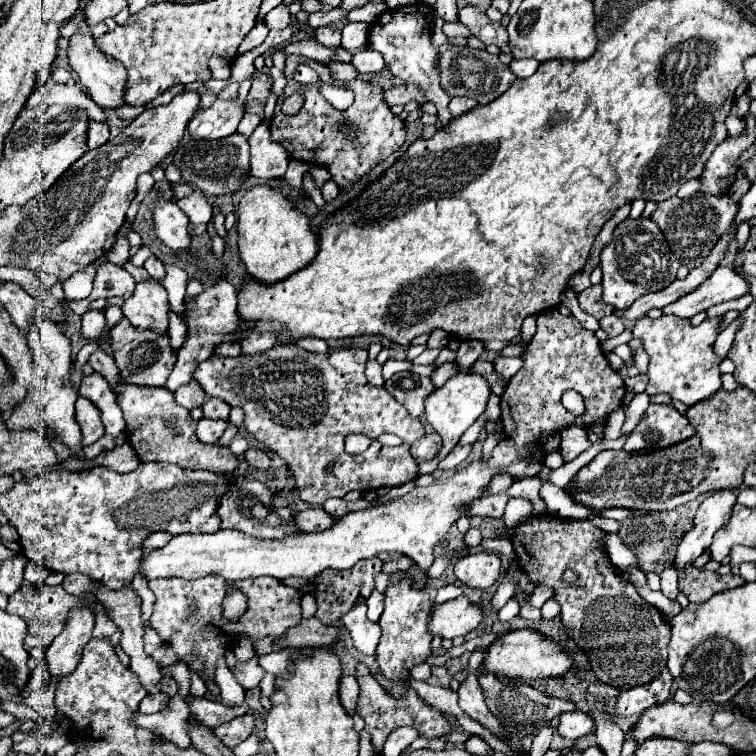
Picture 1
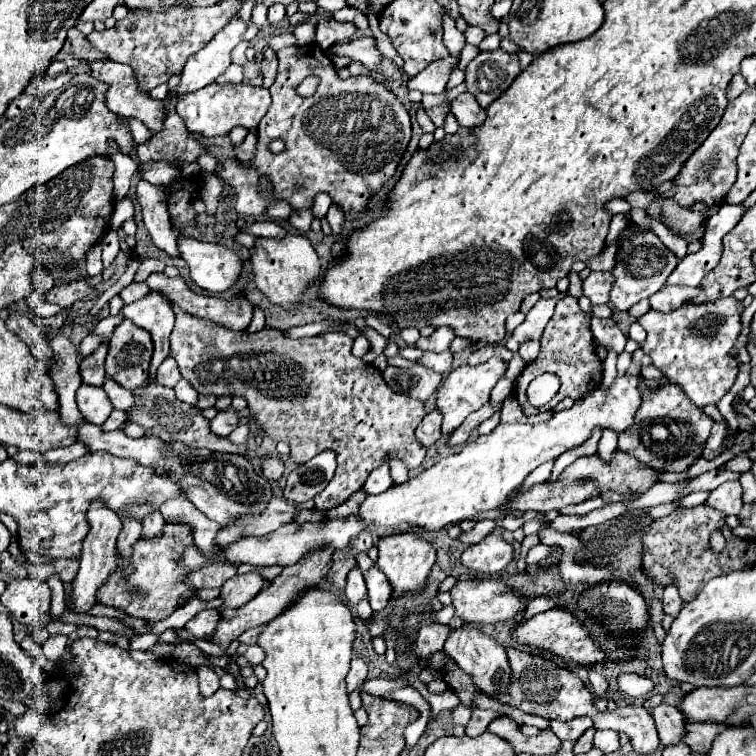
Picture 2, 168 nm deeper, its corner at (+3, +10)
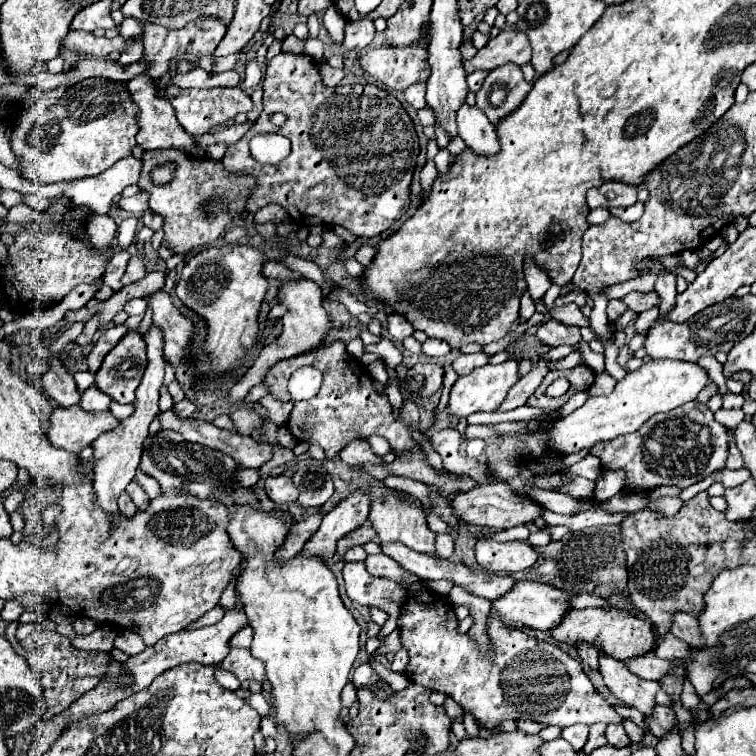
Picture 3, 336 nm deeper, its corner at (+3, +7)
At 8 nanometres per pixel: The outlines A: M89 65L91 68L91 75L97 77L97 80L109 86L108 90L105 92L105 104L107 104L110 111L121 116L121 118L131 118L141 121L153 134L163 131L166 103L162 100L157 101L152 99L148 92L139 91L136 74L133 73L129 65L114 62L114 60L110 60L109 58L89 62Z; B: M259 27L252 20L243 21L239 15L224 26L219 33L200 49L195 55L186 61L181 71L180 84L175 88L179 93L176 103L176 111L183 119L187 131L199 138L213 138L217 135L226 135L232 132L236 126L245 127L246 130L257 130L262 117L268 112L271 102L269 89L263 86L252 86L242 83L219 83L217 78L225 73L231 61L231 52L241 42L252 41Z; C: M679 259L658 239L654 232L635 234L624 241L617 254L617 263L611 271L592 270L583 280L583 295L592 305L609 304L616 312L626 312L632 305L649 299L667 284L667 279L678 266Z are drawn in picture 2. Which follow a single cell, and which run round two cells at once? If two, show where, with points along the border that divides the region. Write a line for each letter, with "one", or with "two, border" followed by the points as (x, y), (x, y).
A: one
B: two, border (215, 81), (197, 89), (179, 96)
C: two, border (610, 271), (613, 283), (609, 290), (609, 303)

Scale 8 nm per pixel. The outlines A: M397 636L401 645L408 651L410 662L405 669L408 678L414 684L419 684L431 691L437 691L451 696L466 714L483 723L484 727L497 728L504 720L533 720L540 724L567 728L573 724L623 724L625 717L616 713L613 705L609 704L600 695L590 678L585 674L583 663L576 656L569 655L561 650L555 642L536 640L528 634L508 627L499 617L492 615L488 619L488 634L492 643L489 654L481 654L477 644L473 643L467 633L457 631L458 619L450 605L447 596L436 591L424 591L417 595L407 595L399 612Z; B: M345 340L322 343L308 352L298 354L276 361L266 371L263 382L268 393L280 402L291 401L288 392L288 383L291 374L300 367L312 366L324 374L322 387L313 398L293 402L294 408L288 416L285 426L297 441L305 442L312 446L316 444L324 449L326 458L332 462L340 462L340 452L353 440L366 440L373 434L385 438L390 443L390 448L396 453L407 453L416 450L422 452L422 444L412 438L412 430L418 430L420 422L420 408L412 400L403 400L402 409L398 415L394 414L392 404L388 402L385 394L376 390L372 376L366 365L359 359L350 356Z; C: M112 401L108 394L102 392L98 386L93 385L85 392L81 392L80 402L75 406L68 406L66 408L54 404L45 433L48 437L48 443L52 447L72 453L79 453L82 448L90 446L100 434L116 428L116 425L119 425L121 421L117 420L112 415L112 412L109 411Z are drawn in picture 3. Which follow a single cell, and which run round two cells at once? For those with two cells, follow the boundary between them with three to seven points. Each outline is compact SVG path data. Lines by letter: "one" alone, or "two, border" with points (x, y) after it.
A: one
B: one
C: two, border (76, 405), (93, 413), (108, 411)

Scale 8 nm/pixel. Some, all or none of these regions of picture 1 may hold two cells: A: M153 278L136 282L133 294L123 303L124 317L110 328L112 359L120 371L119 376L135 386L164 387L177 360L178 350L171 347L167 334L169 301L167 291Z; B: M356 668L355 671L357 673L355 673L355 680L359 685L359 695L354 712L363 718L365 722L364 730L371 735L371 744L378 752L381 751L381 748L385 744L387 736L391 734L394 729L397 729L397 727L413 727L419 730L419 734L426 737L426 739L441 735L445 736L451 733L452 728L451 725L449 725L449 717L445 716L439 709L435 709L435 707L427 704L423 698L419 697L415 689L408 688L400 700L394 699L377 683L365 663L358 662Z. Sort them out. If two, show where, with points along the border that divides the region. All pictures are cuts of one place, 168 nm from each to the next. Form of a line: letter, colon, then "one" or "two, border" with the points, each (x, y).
A: two, border (124, 317), (132, 325), (140, 329), (152, 329), (166, 334)
B: one

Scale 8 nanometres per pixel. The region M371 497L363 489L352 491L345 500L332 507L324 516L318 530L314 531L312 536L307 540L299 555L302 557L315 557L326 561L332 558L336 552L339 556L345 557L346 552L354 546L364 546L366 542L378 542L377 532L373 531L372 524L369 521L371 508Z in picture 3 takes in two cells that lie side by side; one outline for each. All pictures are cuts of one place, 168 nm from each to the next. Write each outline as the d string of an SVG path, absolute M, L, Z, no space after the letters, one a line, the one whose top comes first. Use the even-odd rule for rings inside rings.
M363 489L352 491L345 500L332 507L318 530L307 540L299 555L326 561L337 552L337 542L369 521L371 497Z
M367 521L363 527L358 528L355 532L350 532L350 534L343 536L337 542L337 552L339 556L345 557L346 552L354 546L364 546L366 542L378 542L377 532L373 531L372 524Z

